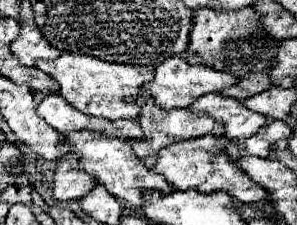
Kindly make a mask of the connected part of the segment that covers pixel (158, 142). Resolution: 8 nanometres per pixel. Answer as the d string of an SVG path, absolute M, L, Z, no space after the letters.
M154 103L150 107L144 105L138 123L142 125L142 131L146 135L144 141L130 141L136 155L142 159L144 165L148 165L150 169L156 165L158 159L158 151L164 149L166 145L172 145L176 141L186 141L186 139L196 139L196 137L204 137L204 135L224 135L224 127L220 121L214 121L214 117L210 117L208 113L192 113L190 109L172 109L172 111L164 111L160 107L156 107Z

